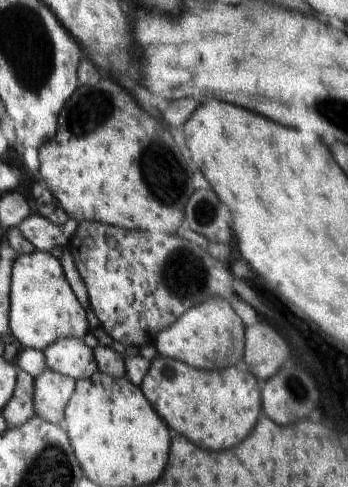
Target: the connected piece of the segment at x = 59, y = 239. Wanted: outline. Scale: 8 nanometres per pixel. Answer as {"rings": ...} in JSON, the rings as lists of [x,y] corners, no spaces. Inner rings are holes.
{"rings":[[[31,213],[19,226],[20,234],[32,243],[37,251],[51,253],[55,246],[65,247],[76,231],[77,223],[72,219],[63,226],[55,226],[42,216]]]}

